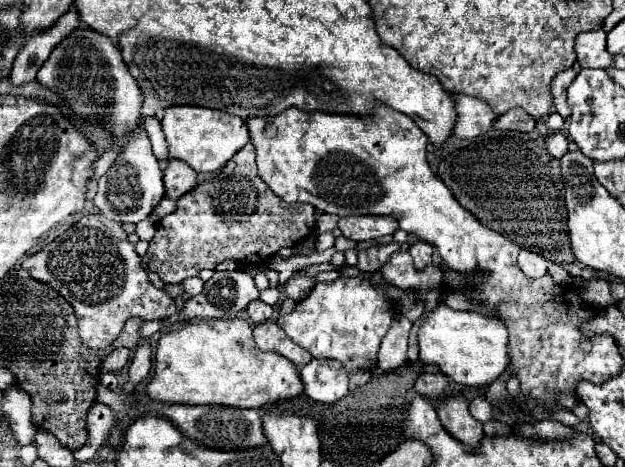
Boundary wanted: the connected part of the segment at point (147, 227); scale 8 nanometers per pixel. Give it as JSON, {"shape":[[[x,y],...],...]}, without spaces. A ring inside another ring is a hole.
{"shape":[[[144,219],[144,221],[136,223],[136,225],[134,225],[134,229],[136,229],[136,235],[138,235],[140,239],[144,239],[144,241],[150,241],[150,239],[154,237],[156,225],[154,225],[150,219]]]}

